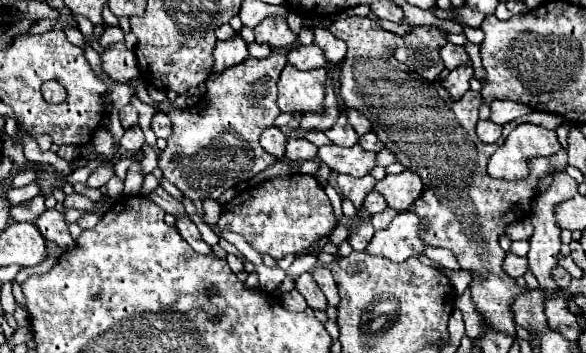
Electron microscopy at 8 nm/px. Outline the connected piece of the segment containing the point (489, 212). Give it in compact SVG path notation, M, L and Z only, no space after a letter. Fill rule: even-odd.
M368 17L336 19L328 29L348 45L340 69L340 95L346 107L368 115L372 131L384 147L398 163L416 171L424 183L422 195L408 209L422 221L422 241L432 247L446 247L454 253L460 267L472 273L468 289L484 325L492 331L516 337L512 305L516 297L526 293L526 287L518 287L516 279L504 273L502 263L506 251L498 239L512 221L520 219L520 215L530 215L532 201L538 195L538 183L552 171L566 171L566 149L562 147L552 157L534 159L526 181L506 183L492 179L486 173L486 161L498 145L486 145L476 139L474 127L480 105L476 91L470 89L462 99L452 99L440 81L424 81L420 73L410 71L394 57L394 49L404 45L404 37L384 31Z

